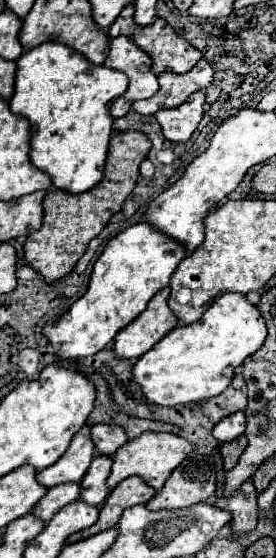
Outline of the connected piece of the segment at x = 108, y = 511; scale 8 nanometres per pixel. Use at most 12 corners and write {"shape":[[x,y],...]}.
{"shape":[[137,476],[113,488],[91,528],[67,542],[113,528],[125,508],[147,504],[155,490]]}

